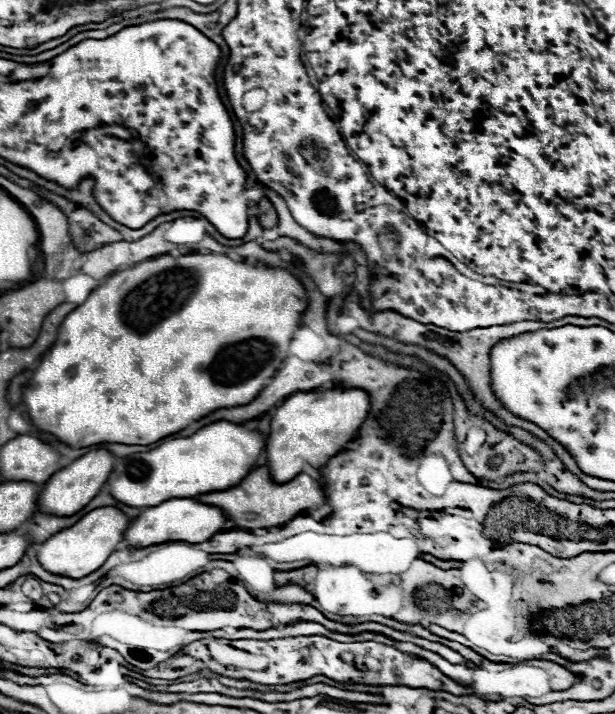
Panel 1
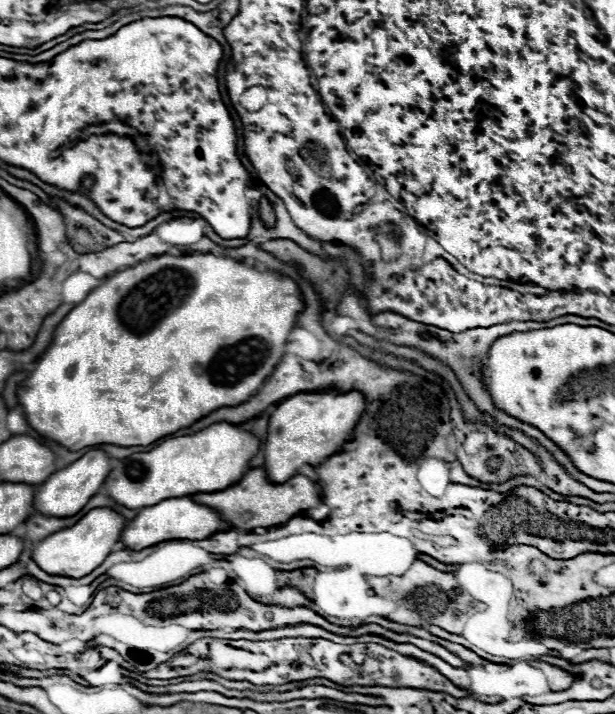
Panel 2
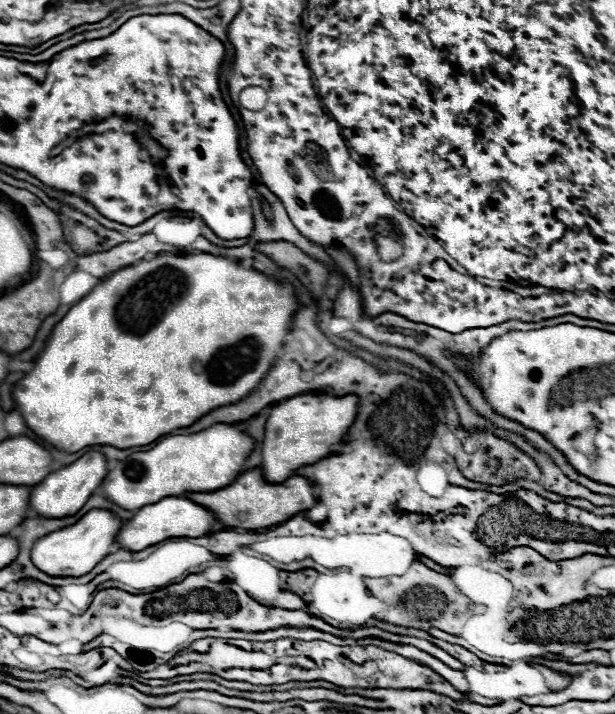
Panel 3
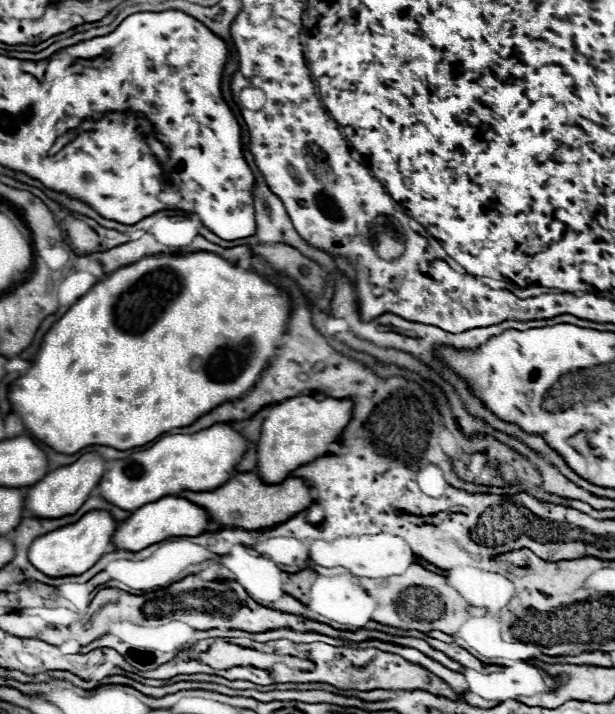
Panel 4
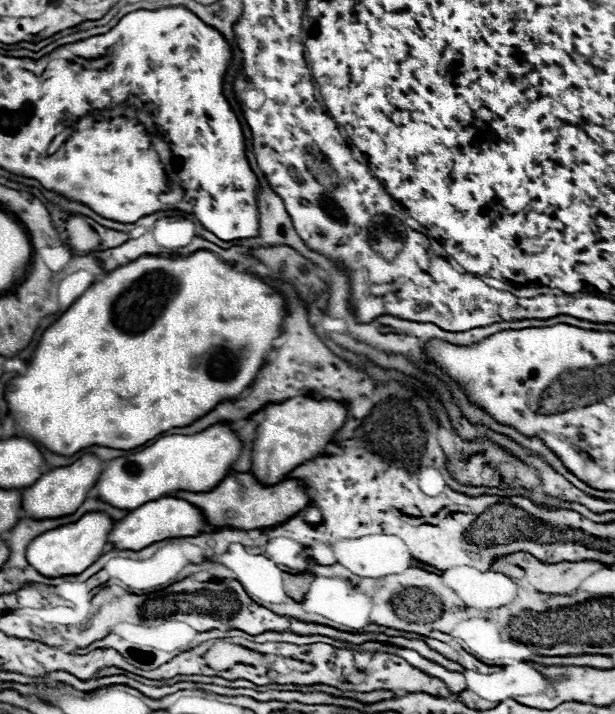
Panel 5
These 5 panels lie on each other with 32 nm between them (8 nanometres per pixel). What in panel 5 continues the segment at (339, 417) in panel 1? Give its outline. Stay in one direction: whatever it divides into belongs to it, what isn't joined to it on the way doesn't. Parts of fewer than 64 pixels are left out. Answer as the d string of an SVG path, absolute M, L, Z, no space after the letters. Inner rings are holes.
M310 396L288 398L280 404L264 406L264 422L258 426L252 446L252 474L266 486L278 484L296 466L322 456L328 442L346 424L348 404L336 400L318 400Z

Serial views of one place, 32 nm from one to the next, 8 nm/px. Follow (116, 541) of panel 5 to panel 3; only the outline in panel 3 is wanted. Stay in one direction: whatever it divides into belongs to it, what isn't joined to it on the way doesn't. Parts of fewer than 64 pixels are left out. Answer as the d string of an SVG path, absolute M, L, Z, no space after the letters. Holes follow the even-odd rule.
M164 498L156 504L148 504L140 508L132 520L126 520L116 536L116 542L126 550L138 552L168 538L202 538L212 534L218 528L222 528L222 524L208 508L188 498Z

